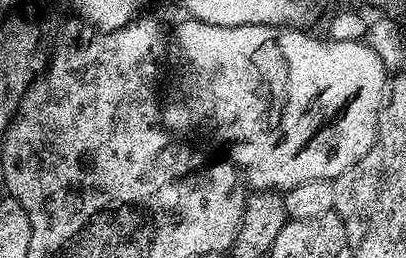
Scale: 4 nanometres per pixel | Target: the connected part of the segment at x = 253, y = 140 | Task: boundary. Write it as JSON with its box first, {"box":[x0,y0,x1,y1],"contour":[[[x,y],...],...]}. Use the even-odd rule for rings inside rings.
{"box":[161,19,387,191],"contour":[[[184,19],[171,33],[171,61],[173,57],[173,86],[169,89],[169,98],[164,98],[161,105],[161,122],[174,135],[180,133],[198,133],[209,141],[225,148],[224,156],[237,168],[244,184],[250,190],[276,189],[284,191],[299,183],[307,183],[311,179],[327,179],[333,181],[347,167],[351,167],[371,149],[371,143],[377,138],[377,120],[379,111],[387,96],[387,68],[379,55],[366,44],[359,41],[331,41],[320,36],[308,37],[300,28],[284,25],[240,25],[239,27],[219,27],[211,23]]]}

